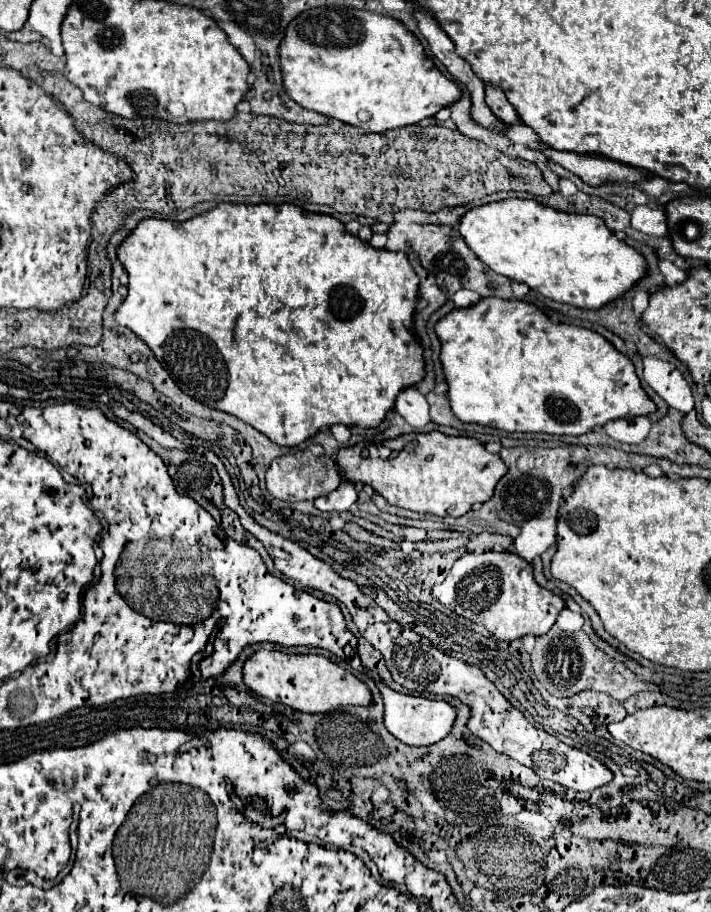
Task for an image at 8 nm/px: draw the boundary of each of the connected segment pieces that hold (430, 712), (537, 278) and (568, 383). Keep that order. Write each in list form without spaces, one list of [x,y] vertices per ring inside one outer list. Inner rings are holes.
[[[393,691],[391,705],[385,705],[385,727],[391,735],[395,735],[405,745],[433,745],[449,735],[449,729],[455,721],[455,709],[447,701],[436,701],[413,697],[405,693]],[[417,713],[417,721],[415,719]]]
[[[505,199],[475,207],[461,219],[459,233],[465,237],[475,255],[495,273],[525,283],[553,301],[579,309],[599,309],[615,299],[621,299],[639,279],[647,275],[645,257],[627,243],[619,241],[615,233],[605,227],[603,219],[593,215],[561,213],[533,199]]]
[[[487,297],[481,299],[477,305],[467,307],[467,309],[453,309],[449,315],[445,315],[437,325],[435,333],[441,339],[441,363],[445,367],[447,383],[449,383],[449,401],[453,413],[465,421],[465,423],[479,423],[479,425],[491,425],[503,431],[541,431],[541,433],[553,433],[553,435],[583,435],[595,427],[603,427],[607,421],[613,419],[623,419],[623,417],[639,417],[639,415],[651,415],[657,411],[657,405],[649,399],[649,395],[643,391],[639,377],[635,373],[635,365],[631,359],[623,353],[619,353],[605,337],[599,333],[585,329],[585,327],[575,327],[567,323],[553,323],[539,307],[517,301],[517,299],[499,299],[499,297]]]

